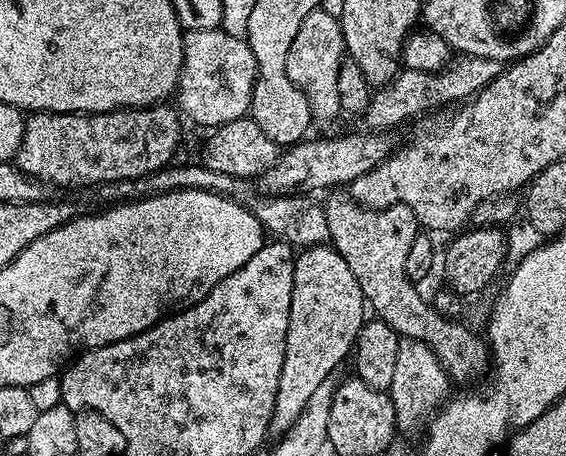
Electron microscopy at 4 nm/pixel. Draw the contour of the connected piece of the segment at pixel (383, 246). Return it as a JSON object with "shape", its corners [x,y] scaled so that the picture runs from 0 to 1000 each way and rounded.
{"shape":[[[608,419],[578,425],[571,458],[580,491],[581,531],[587,544],[611,568],[633,629],[640,629],[648,675],[657,678],[670,702],[680,704],[708,739],[739,743],[753,752],[774,779],[774,796],[806,836],[841,836],[866,809],[866,765],[857,741],[825,721],[813,700],[784,695],[761,675],[740,643],[737,627],[717,612],[714,588],[724,564],[724,546],[739,513],[739,487],[731,463],[716,450],[691,450],[680,458],[645,458],[631,450]]]}

